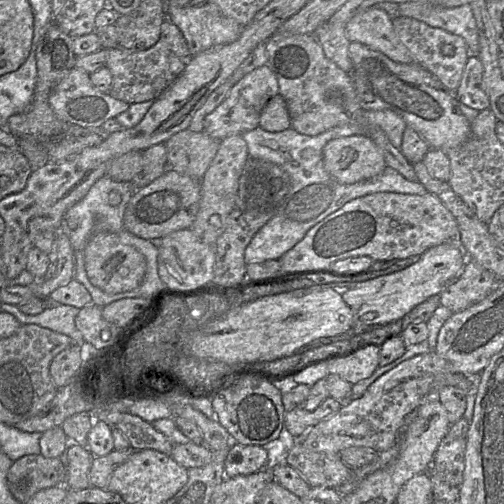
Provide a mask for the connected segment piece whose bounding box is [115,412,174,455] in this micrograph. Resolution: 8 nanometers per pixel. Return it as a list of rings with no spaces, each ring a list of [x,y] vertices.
[[[125,412],[120,415],[115,427],[122,431],[129,441],[130,448],[134,451],[149,449],[166,455],[171,454],[174,444],[158,432],[152,424],[138,416]]]

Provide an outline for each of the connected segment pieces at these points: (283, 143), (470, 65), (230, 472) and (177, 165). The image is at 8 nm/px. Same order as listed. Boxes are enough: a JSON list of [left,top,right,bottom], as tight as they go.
[[242,126,428,264],[455,56,490,112],[225,443,268,478],[166,130,220,181]]

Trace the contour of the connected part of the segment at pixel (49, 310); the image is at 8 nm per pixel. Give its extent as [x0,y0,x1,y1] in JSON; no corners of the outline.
[1,303,84,346]

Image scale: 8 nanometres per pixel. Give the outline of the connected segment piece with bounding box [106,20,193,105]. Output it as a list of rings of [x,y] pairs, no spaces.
[[[166,20],[161,27],[158,42],[148,49],[136,51],[120,47],[107,49],[106,67],[113,76],[108,93],[129,105],[154,101],[183,72],[192,57],[181,30],[170,20]]]

